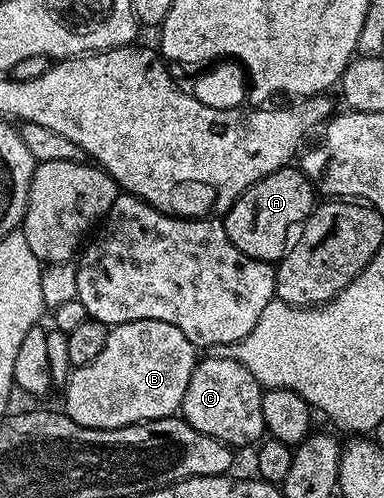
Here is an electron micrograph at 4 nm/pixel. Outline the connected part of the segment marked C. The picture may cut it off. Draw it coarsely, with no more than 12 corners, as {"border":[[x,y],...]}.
{"border":[[198,359],[180,415],[220,444],[266,435],[262,387],[239,362]]}

